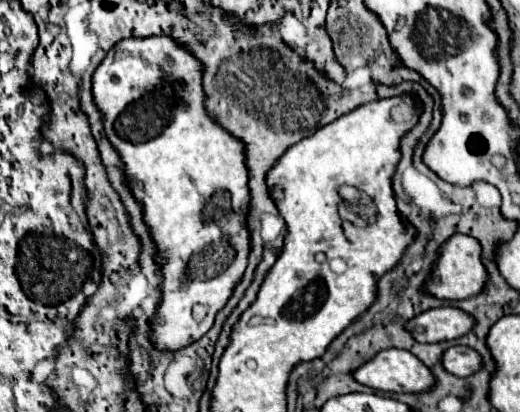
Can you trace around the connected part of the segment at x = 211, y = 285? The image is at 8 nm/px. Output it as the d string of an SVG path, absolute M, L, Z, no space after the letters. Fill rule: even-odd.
M152 36L152 38L128 38L118 42L108 54L106 58L100 62L100 66L96 68L96 72L92 74L92 98L96 108L102 114L104 120L104 136L108 138L108 142L112 142L112 146L116 148L116 152L120 154L120 160L124 162L124 176L130 184L132 196L142 204L142 216L144 216L144 224L150 230L150 238L156 246L156 254L154 254L154 262L160 266L160 274L162 274L162 296L160 302L156 306L156 316L150 320L150 342L156 346L156 350L168 350L168 352L176 352L182 350L184 346L196 342L198 338L202 338L214 324L214 316L216 312L228 302L228 298L232 296L234 286L238 284L238 280L244 274L244 268L248 264L248 242L244 244L242 252L232 250L230 244L230 236L222 232L222 226L228 224L228 212L232 212L232 218L244 218L242 214L246 212L246 204L250 200L250 192L248 192L248 170L246 170L246 156L244 156L244 144L240 140L236 140L234 136L230 136L226 130L222 130L204 110L204 94L202 94L202 64L180 44L176 44L170 36ZM216 196L224 196L224 206L216 208L212 206L212 198ZM194 304L198 304L198 318L194 318Z

